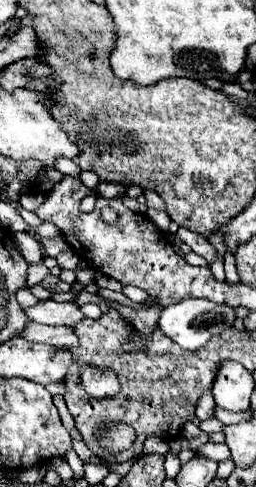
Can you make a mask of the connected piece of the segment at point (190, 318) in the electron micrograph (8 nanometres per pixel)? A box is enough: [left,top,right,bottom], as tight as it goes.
[159,298,235,350]

